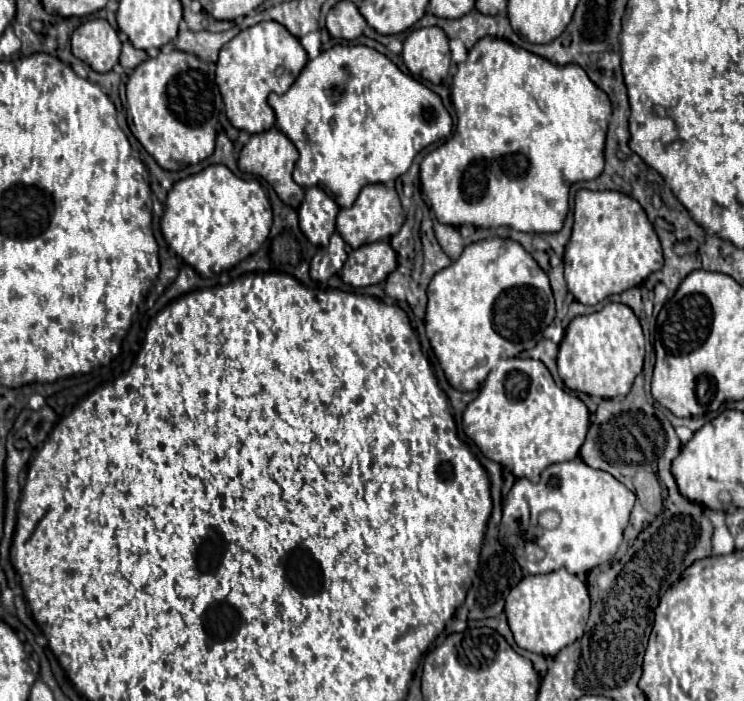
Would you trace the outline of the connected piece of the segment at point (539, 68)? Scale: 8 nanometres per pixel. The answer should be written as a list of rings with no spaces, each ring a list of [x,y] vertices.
[[[483,37],[479,39],[473,49],[469,51],[469,57],[465,63],[457,65],[457,73],[453,77],[451,85],[451,101],[457,113],[457,129],[451,139],[447,139],[443,145],[433,149],[425,159],[421,161],[421,189],[423,193],[431,199],[431,209],[437,217],[439,223],[461,227],[461,225],[473,225],[473,227],[483,227],[483,229],[495,229],[495,227],[511,227],[515,231],[525,231],[525,233],[557,233],[561,231],[567,211],[569,211],[569,189],[577,181],[591,181],[597,179],[605,167],[605,135],[607,135],[607,125],[611,117],[611,101],[605,91],[601,91],[589,77],[587,73],[575,65],[553,65],[551,61],[533,55],[529,51],[515,47],[505,39]]]

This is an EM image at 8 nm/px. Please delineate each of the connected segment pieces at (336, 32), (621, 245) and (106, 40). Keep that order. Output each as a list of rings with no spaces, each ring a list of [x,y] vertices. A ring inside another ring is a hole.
[[[339,1],[327,15],[327,31],[337,39],[357,39],[367,27],[367,21],[351,1]]]
[[[581,189],[575,197],[573,213],[575,225],[563,259],[565,281],[579,303],[595,305],[609,295],[623,293],[663,267],[661,243],[635,199],[617,191]]]
[[[105,19],[81,23],[71,37],[73,55],[85,61],[93,71],[107,73],[119,61],[121,41],[117,31]]]

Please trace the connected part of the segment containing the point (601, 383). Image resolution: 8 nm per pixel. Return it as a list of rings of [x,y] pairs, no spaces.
[[[607,303],[601,311],[591,313],[591,315],[581,315],[575,317],[569,327],[565,329],[565,337],[559,345],[557,355],[557,369],[561,381],[565,383],[565,387],[569,387],[571,391],[579,391],[579,393],[587,393],[593,397],[603,397],[607,399],[603,393],[603,387],[629,387],[635,380],[635,377],[643,370],[645,359],[645,337],[639,325],[639,319],[635,317],[635,313],[621,303]]]

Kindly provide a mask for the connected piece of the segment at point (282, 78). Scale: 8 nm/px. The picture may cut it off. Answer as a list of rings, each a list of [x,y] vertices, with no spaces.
[[[277,21],[257,23],[225,43],[219,51],[215,79],[231,125],[247,133],[261,133],[271,129],[275,125],[275,113],[268,104],[269,93],[285,93],[305,63],[307,55],[299,39]]]

